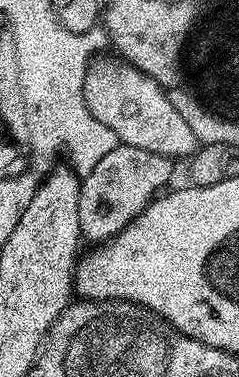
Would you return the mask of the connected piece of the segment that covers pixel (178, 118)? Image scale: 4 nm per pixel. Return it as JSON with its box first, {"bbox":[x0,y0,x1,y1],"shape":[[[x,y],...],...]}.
{"bbox":[84,58,198,158],"shape":[[[104,58],[93,59],[88,65],[84,83],[84,97],[90,114],[98,118],[102,126],[110,126],[121,144],[138,146],[138,150],[150,150],[169,158],[191,157],[198,147],[198,141],[183,111],[177,105],[176,108],[172,105],[168,97],[171,95],[131,64],[100,59]]]}

